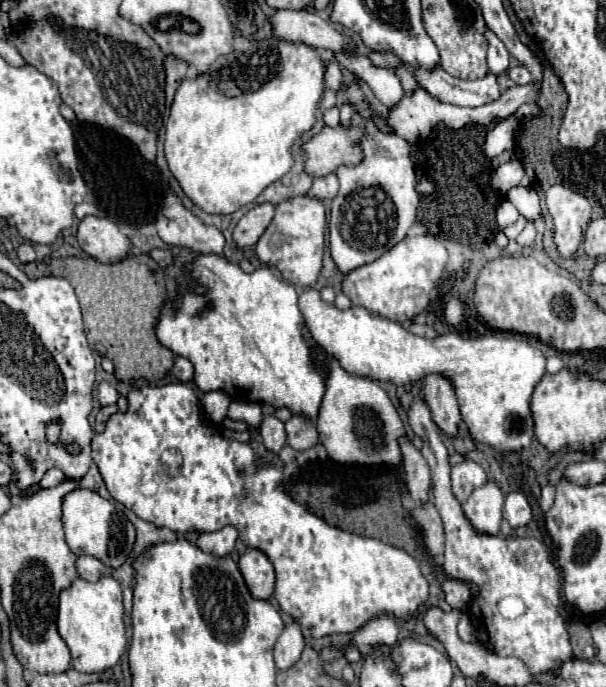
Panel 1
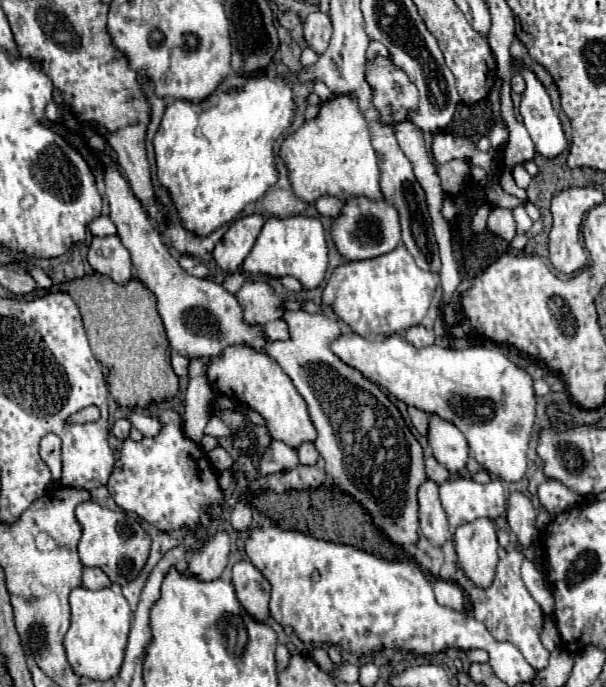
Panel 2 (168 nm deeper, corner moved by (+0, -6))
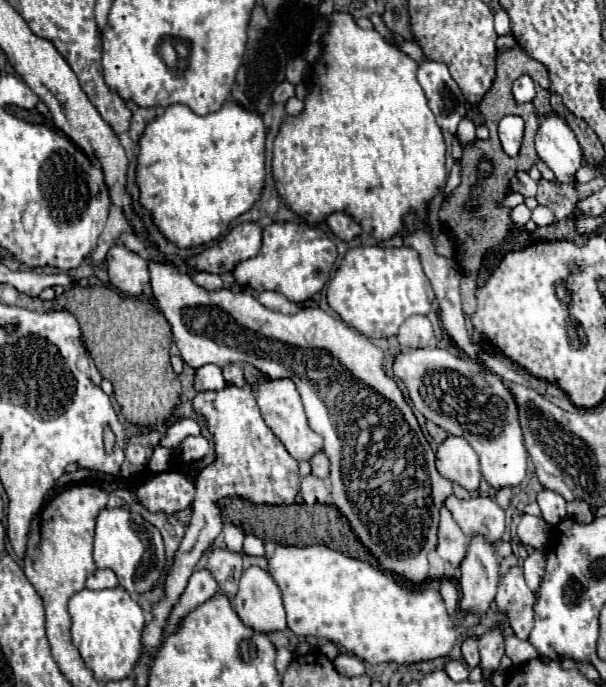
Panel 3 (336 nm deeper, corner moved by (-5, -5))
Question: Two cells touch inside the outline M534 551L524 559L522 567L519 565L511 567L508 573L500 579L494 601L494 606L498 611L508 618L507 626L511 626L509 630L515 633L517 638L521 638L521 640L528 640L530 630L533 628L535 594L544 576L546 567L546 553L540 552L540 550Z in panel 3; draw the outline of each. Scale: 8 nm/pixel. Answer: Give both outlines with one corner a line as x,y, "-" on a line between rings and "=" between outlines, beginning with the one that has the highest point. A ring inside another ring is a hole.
534,550
532,554
529,554
524,559
522,570
525,578
525,583
529,586
529,589
536,594
539,583
545,573
546,567
546,553
540,552
540,550
=
515,565
500,579
494,606
508,618
507,626
517,638
528,640
534,625
536,595
529,589
522,567

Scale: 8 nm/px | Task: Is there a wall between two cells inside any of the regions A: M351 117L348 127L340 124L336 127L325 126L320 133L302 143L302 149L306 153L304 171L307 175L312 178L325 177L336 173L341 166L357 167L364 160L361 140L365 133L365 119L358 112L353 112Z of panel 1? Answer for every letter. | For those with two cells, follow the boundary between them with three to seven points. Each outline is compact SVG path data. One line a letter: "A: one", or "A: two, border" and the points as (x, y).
A: one

